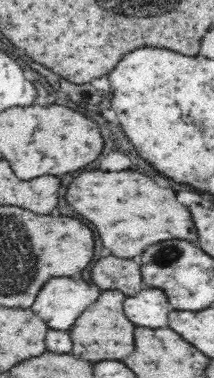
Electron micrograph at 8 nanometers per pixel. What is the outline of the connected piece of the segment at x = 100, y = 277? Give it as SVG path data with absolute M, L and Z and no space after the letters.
M116 256L100 258L92 268L92 280L104 290L122 290L136 296L144 288L140 266L134 260L120 260Z

